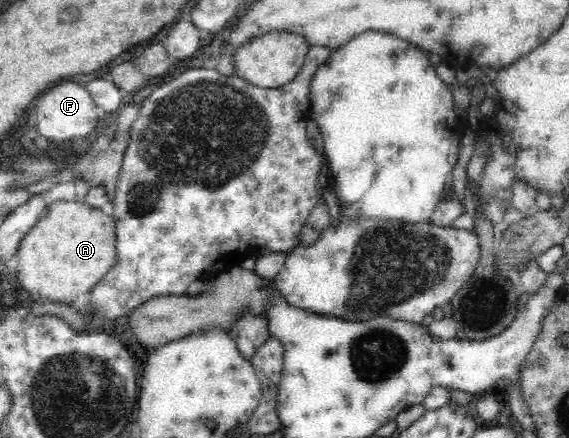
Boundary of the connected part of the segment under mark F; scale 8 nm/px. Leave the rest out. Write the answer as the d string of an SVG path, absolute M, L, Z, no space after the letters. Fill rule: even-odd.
M75 82L59 84L57 88L43 94L41 100L37 102L37 108L35 108L37 130L41 136L45 136L47 141L55 144L63 144L68 141L87 142L100 127L97 124L99 120L95 116L95 107L96 104L89 92L83 90L79 84L75 84Z

